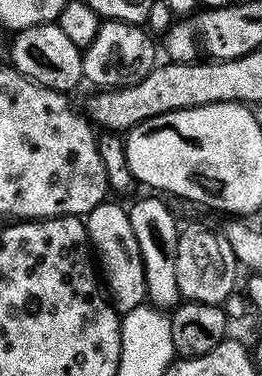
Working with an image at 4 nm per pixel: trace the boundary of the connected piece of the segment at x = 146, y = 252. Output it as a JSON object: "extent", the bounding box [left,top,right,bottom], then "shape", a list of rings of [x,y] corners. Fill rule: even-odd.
{"extent":[129,195,180,310],"shape":[[[148,195],[150,196],[136,201],[134,205],[129,205],[130,222],[132,231],[136,236],[136,243],[139,246],[140,258],[143,260],[146,300],[155,308],[170,310],[180,300],[174,265],[180,224],[174,221],[174,216],[164,201],[157,200],[159,198],[157,195]]]}

